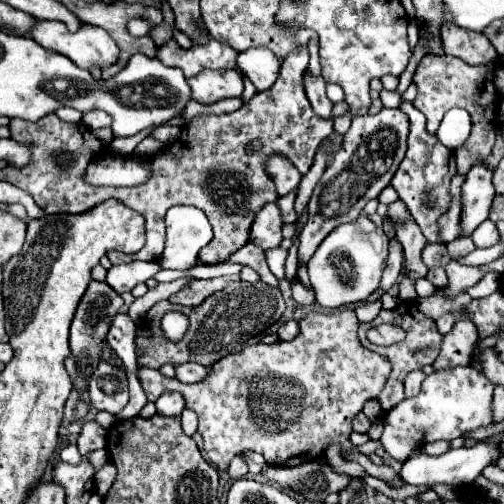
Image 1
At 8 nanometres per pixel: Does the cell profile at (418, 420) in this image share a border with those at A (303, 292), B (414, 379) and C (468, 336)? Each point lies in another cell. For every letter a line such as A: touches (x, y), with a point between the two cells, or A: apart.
A: apart
B: touches (420, 389)
C: touches (452, 366)

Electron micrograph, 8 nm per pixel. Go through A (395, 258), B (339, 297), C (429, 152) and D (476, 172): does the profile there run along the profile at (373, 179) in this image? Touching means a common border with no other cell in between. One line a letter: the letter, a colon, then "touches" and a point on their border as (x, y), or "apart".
A: apart
B: touches (328, 234)
C: touches (406, 142)
D: apart

